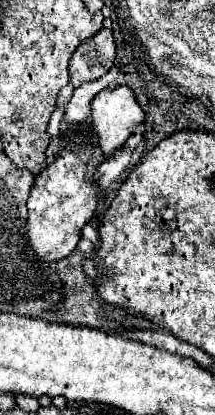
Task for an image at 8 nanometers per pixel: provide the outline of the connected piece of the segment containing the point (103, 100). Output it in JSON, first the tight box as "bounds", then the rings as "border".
{"bounds":[90,85,144,157],"border":[[[126,85],[98,93],[90,107],[96,147],[102,149],[106,157],[120,149],[134,129],[144,121],[144,111]]]}

